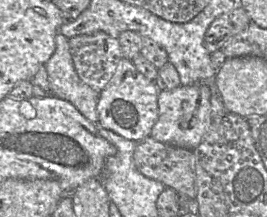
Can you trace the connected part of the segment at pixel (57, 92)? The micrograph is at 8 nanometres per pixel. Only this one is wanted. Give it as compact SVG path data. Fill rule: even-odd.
M59 31L56 35L56 50L45 67L51 95L69 101L85 118L98 124L97 103L100 93L79 78L70 52L69 39Z

